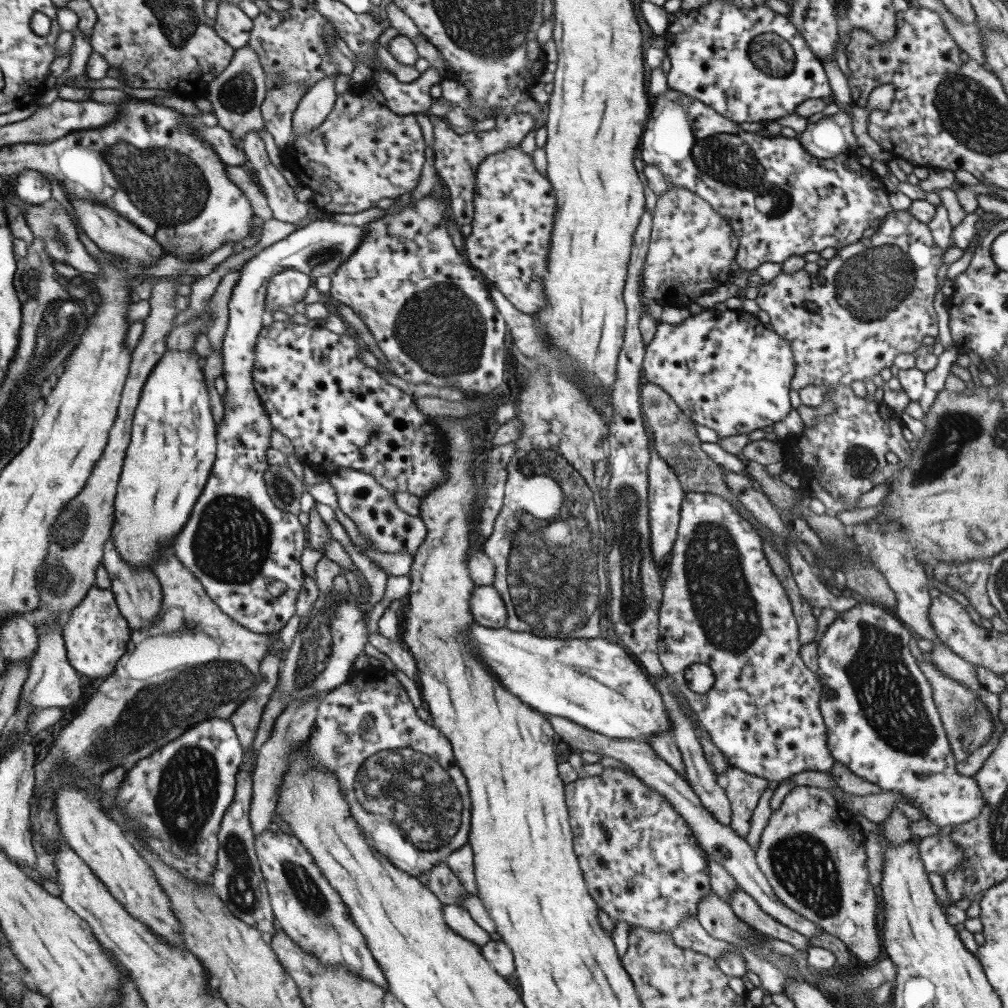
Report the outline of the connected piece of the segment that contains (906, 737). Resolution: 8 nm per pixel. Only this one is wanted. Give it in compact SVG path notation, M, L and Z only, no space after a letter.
M863 601L860 604L850 608L851 610L838 614L838 618L828 626L824 636L817 644L818 648L818 678L822 685L822 701L819 704L820 712L823 716L826 725L826 734L828 737L828 749L830 749L830 755L836 761L841 762L844 766L847 766L856 776L878 784L886 791L898 791L900 795L906 797L907 802L920 809L923 813L924 819L932 821L932 823L944 827L948 824L960 825L966 822L974 820L976 816L980 816L982 808L985 807L986 801L984 801L984 795L976 783L976 779L960 774L956 769L956 760L954 754L952 754L950 742L948 742L948 736L944 730L938 708L934 705L932 699L932 690L930 684L927 682L922 670L920 670L917 660L910 653L908 648L909 640L914 636L912 631L905 627L905 625L896 618L893 611L889 611L882 606L877 606L871 602Z

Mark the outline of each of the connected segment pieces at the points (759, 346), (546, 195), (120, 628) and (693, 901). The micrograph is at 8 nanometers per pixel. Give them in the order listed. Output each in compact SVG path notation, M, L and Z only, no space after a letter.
M715 307L702 310L698 314L691 314L683 322L679 324L668 324L660 322L656 326L656 334L654 334L650 344L645 345L645 358L643 364L644 382L658 385L664 389L674 402L680 407L680 410L692 420L693 423L700 426L708 426L717 432L718 438L728 438L728 436L748 435L753 430L760 430L766 426L773 426L776 422L782 421L792 410L790 403L790 389L792 386L792 378L795 378L796 361L790 343L773 330L764 327L764 323L758 320L756 315L750 314L743 309L727 309L726 311L718 311Z
M520 145L515 148L506 148L503 152L490 154L485 160L482 160L480 167L478 167L478 172L476 173L476 185L473 196L475 216L471 223L472 233L465 237L465 250L463 253L474 269L478 269L490 282L498 285L500 292L514 304L516 309L532 315L534 312L538 312L538 310L542 310L542 308L548 306L546 295L544 295L544 274L546 274L546 270L548 270L548 263L546 263L546 260L548 260L548 254L550 254L550 240L552 240L552 232L554 232L555 213L557 210L556 195L554 195L552 183L550 183L546 175L536 171L533 156L525 154Z
M93 587L74 609L69 620L61 626L67 659L80 675L105 679L112 674L116 663L126 652L132 630L120 613L110 589Z
M606 766L600 775L579 777L575 781L564 785L565 803L569 812L569 824L571 832L574 835L573 849L579 860L582 874L594 902L598 908L606 911L614 920L625 920L630 926L638 925L650 931L666 930L672 932L678 923L682 923L688 915L698 916L698 903L712 891L710 884L710 876L708 876L708 854L706 850L698 844L698 840L694 838L694 833L684 822L684 818L674 810L674 806L668 802L668 798L664 798L662 794L658 794L654 788L646 786L632 770L624 770L624 768L614 768Z

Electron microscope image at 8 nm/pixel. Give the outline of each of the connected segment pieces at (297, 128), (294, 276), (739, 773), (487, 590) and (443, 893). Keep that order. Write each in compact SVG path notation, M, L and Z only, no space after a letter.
M324 76L323 80L313 84L293 113L294 140L299 136L305 136L314 127L324 122L332 111L336 98L333 76Z
M283 270L273 276L266 288L266 302L264 309L267 312L267 323L271 321L270 315L285 306L294 306L298 301L304 300L306 292L314 281L311 277L298 270Z
M732 764L726 766L724 776L724 786L731 804L731 828L735 834L746 838L749 834L751 816L770 780L748 774Z
M494 586L478 587L470 598L470 610L475 623L492 628L505 628L508 625L508 609L506 603Z
M446 862L436 863L428 874L427 887L432 890L444 904L462 905L462 898L469 894L460 882L460 878L446 865Z

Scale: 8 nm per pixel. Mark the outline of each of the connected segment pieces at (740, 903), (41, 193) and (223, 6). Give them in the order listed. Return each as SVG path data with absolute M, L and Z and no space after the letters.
M740 887L730 893L730 900L732 900L731 907L734 914L740 920L752 926L754 930L758 930L758 932L762 932L762 934L766 934L771 938L788 942L800 949L800 951L810 948L811 945L808 937L784 926L780 921L772 918L772 916L760 908L760 905L750 894L746 893Z
M28 169L16 178L16 193L26 206L42 206L52 198L52 184L46 173Z
M220 1L215 15L213 29L232 48L239 49L248 45L253 20L250 19L237 4Z

